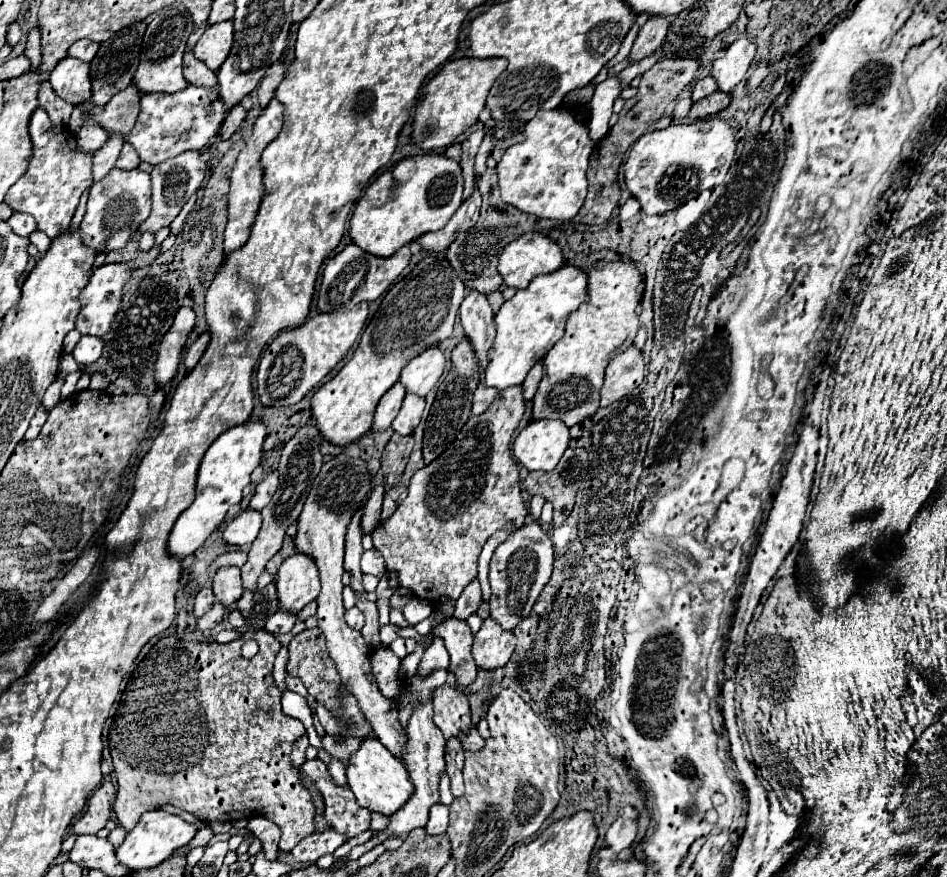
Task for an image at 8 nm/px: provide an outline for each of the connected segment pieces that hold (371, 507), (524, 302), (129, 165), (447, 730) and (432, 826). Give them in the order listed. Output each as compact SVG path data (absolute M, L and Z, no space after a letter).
M378 485L378 487L372 491L372 495L370 495L370 499L368 499L366 507L364 507L364 517L362 517L362 531L364 531L364 533L370 533L370 531L374 531L374 529L378 527L378 523L380 523L382 499L384 499L384 487Z
M564 265L554 273L546 273L530 281L526 289L516 291L510 301L504 301L494 315L496 339L488 349L488 365L484 369L484 385L506 389L510 385L522 385L526 373L536 361L548 353L548 349L564 335L566 317L586 301L586 273Z
M126 141L126 143L124 143L124 147L122 147L122 151L120 151L120 157L118 157L118 161L116 161L116 165L114 165L114 167L118 167L118 169L136 169L136 167L138 167L138 163L140 163L138 153L136 153L136 151L134 151L134 147Z
M448 671L448 679L442 687L434 691L434 723L444 733L444 737L458 735L460 729L470 729L470 707L464 693L454 681L454 675Z
M436 803L432 809L430 809L430 821L426 825L426 833L430 835L442 835L448 827L448 805L444 803Z

